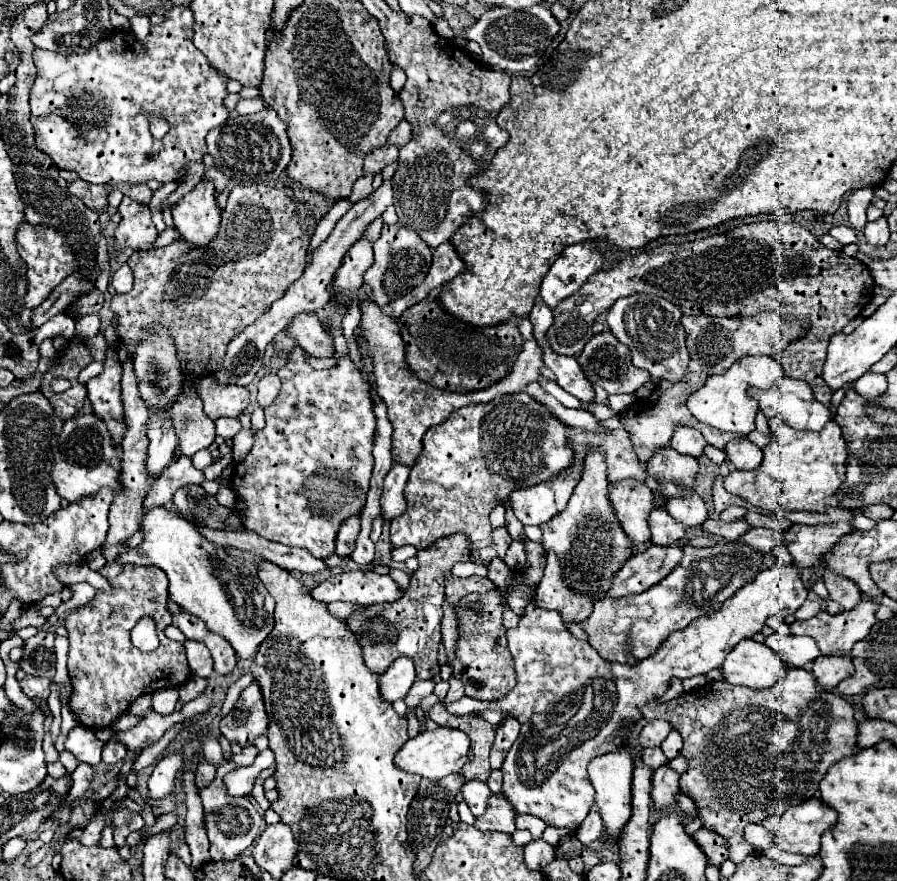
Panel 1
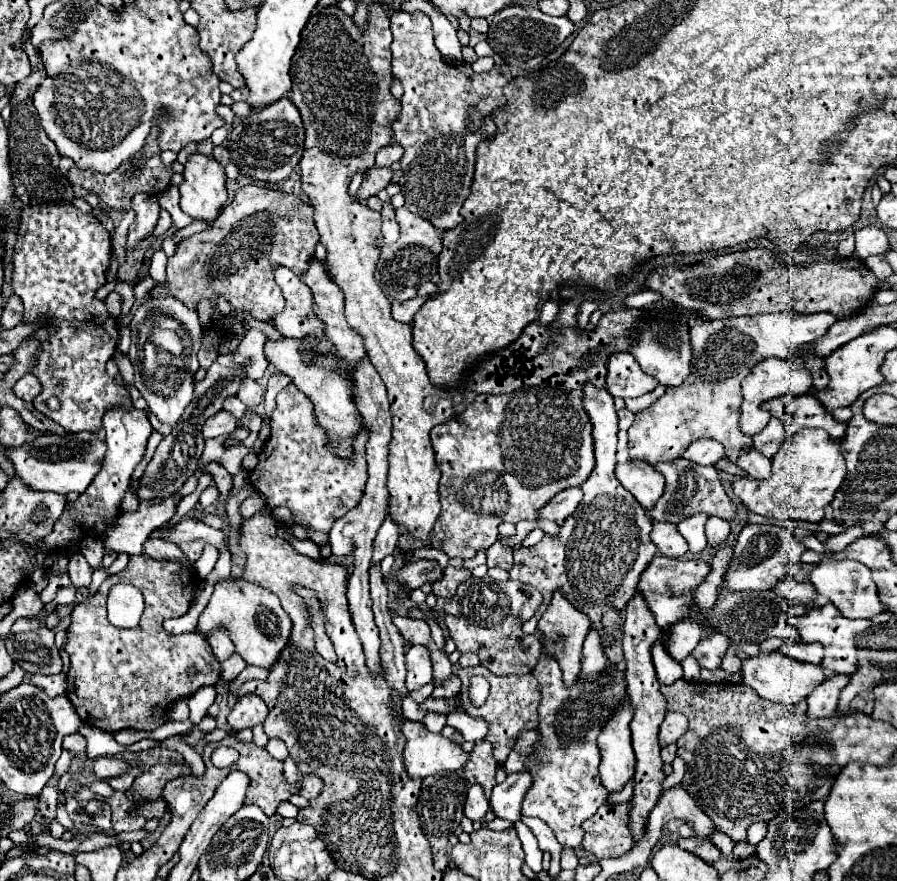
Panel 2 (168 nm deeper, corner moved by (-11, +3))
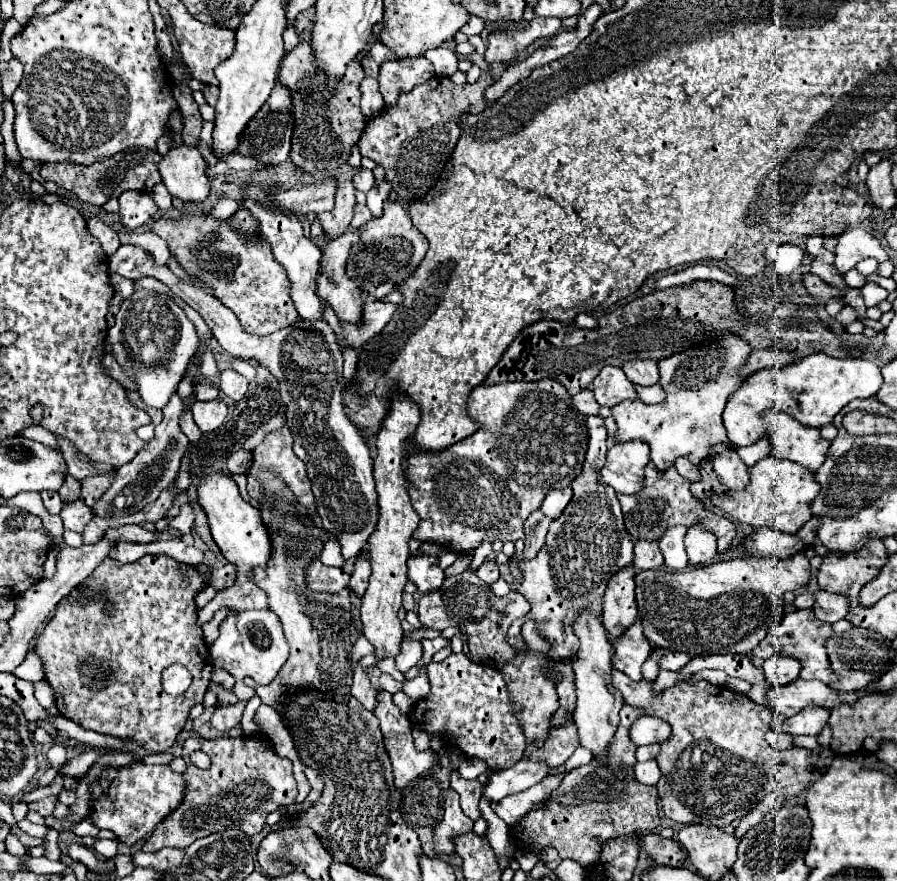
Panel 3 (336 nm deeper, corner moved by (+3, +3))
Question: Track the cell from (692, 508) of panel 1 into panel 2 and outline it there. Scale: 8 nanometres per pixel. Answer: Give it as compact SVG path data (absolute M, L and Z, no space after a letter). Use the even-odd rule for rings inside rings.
M697 513L697 515L691 515L691 517L685 517L677 529L679 533L683 533L683 537L687 539L689 543L689 551L691 553L697 553L697 551L703 551L707 547L707 537L705 537L705 523L707 523L709 515L707 513Z

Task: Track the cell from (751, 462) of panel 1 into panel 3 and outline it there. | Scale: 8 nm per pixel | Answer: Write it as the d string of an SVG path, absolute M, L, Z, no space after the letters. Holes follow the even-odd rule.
M727 449L713 457L713 471L727 489L745 489L749 485L747 465L739 459L735 449Z

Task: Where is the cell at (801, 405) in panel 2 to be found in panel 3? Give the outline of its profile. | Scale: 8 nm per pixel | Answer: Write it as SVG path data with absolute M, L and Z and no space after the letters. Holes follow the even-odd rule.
M765 413L765 419L771 423L769 439L773 445L773 455L795 461L811 473L817 473L825 461L829 441L821 439L817 429L797 425L797 421L793 421L787 413Z

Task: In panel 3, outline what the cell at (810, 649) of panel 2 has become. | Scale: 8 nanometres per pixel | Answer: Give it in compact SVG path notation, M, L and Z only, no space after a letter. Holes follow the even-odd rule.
M771 657L765 661L763 669L765 669L765 679L769 681L769 685L783 687L799 677L801 665L793 657L789 657L789 659L787 657Z

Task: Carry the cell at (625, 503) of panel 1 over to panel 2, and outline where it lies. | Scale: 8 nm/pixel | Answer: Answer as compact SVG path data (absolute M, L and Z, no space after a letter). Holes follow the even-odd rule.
M631 459L627 463L619 463L615 475L645 511L651 511L655 507L655 501L663 495L663 475L651 465L643 465L641 461Z

